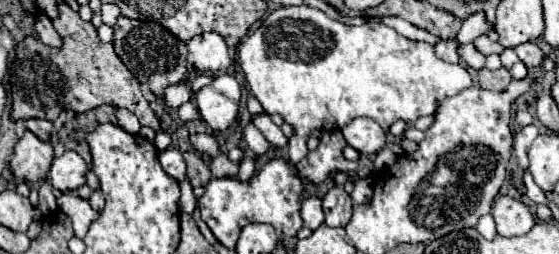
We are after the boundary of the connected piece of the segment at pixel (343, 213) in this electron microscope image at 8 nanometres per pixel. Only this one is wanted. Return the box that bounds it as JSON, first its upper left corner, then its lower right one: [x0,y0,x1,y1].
[322,187,352,227]

